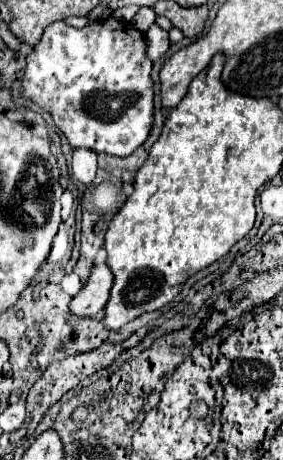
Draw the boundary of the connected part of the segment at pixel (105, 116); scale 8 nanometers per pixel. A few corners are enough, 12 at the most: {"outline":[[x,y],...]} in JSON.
{"outline":[[55,22],[25,96],[71,148],[133,154],[153,128],[147,36]]}

